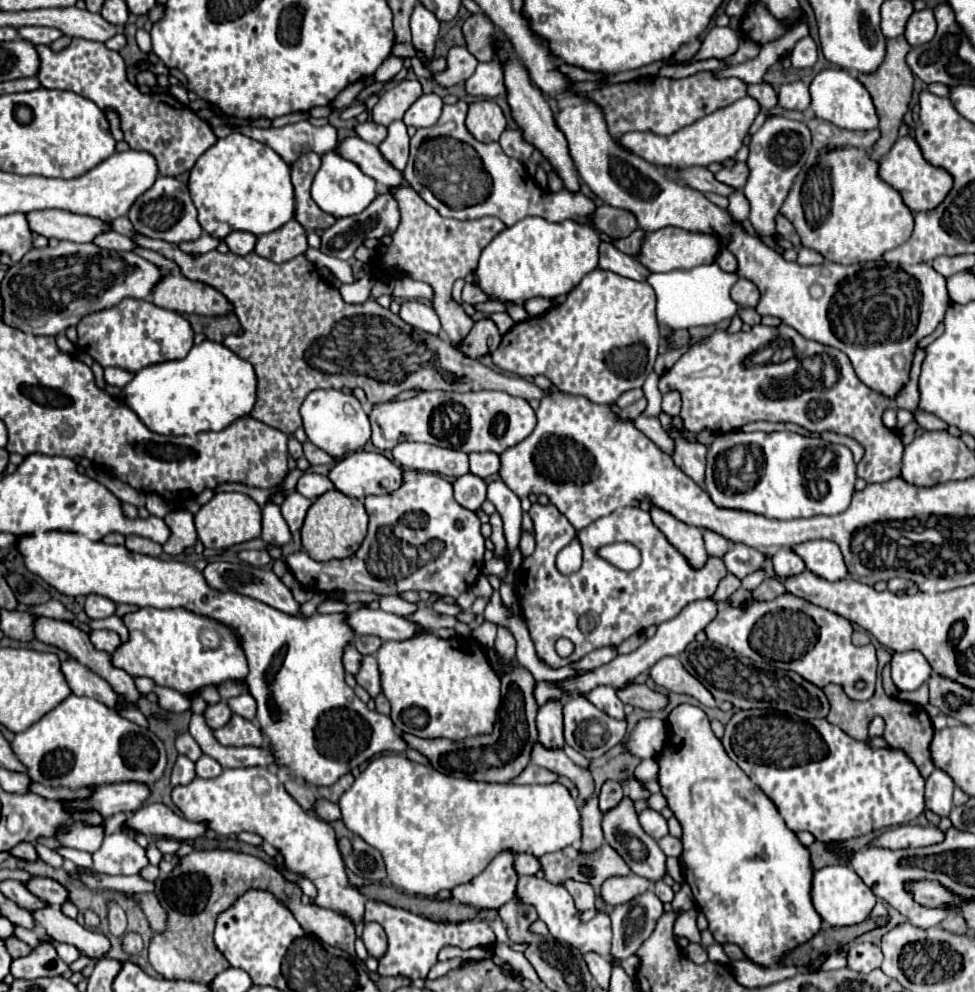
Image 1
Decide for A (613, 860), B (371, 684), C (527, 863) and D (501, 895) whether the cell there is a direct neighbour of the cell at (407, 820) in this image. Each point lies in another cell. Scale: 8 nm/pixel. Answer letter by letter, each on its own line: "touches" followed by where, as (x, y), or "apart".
A: touches (558, 850)
B: apart
C: touches (527, 853)
D: touches (485, 867)

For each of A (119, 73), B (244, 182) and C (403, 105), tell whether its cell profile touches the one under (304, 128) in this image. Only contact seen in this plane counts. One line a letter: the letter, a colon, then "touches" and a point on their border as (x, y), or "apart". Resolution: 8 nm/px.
A: touches (213, 132)
B: touches (260, 143)
C: apart

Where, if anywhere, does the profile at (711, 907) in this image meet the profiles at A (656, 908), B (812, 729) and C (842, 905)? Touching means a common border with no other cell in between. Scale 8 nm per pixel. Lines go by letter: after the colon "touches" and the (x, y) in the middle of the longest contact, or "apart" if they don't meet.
A: apart
B: touches (756, 785)
C: touches (812, 900)

